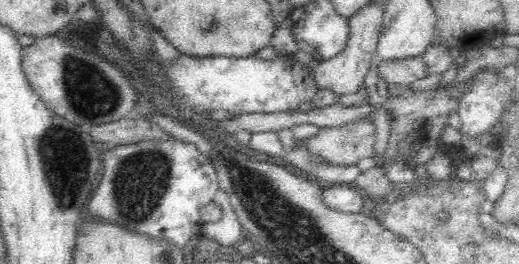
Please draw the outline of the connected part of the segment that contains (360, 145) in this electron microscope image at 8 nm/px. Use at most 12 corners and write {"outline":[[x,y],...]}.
{"outline":[[374,122],[322,128],[302,146],[330,166],[376,158]]}

